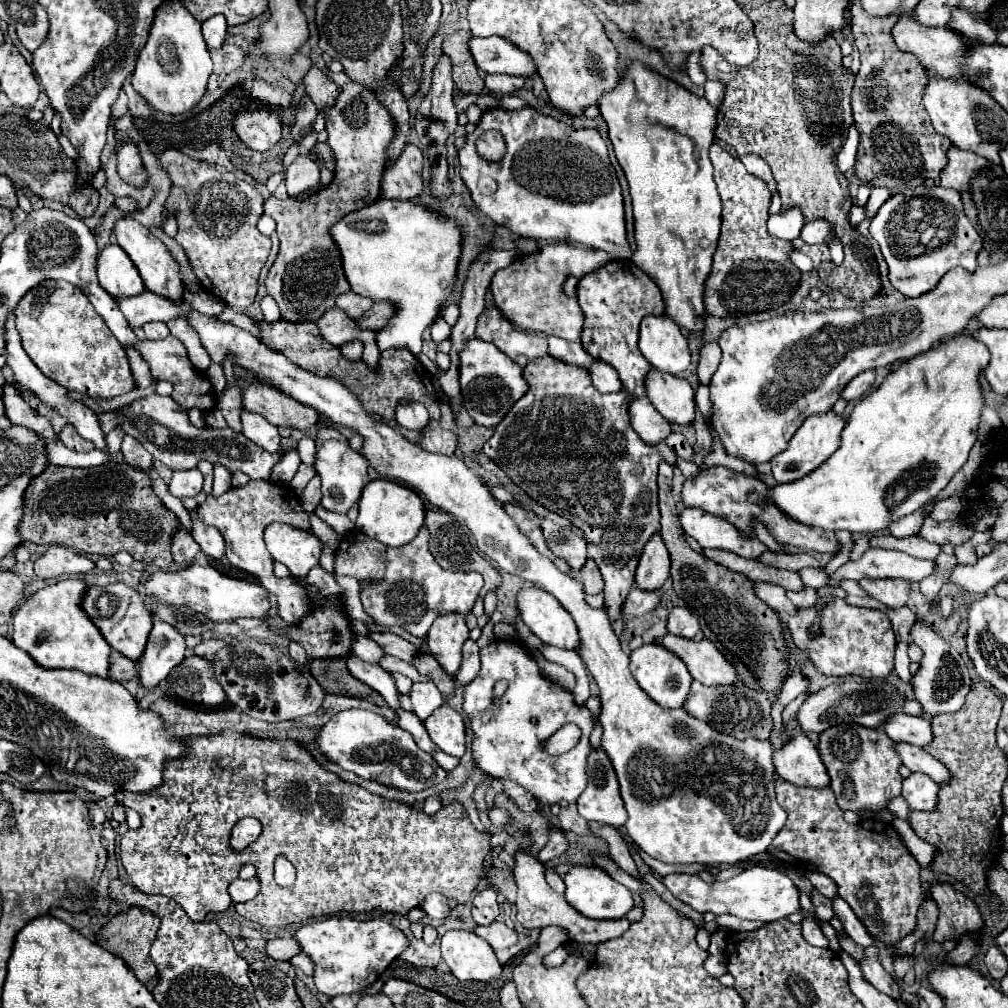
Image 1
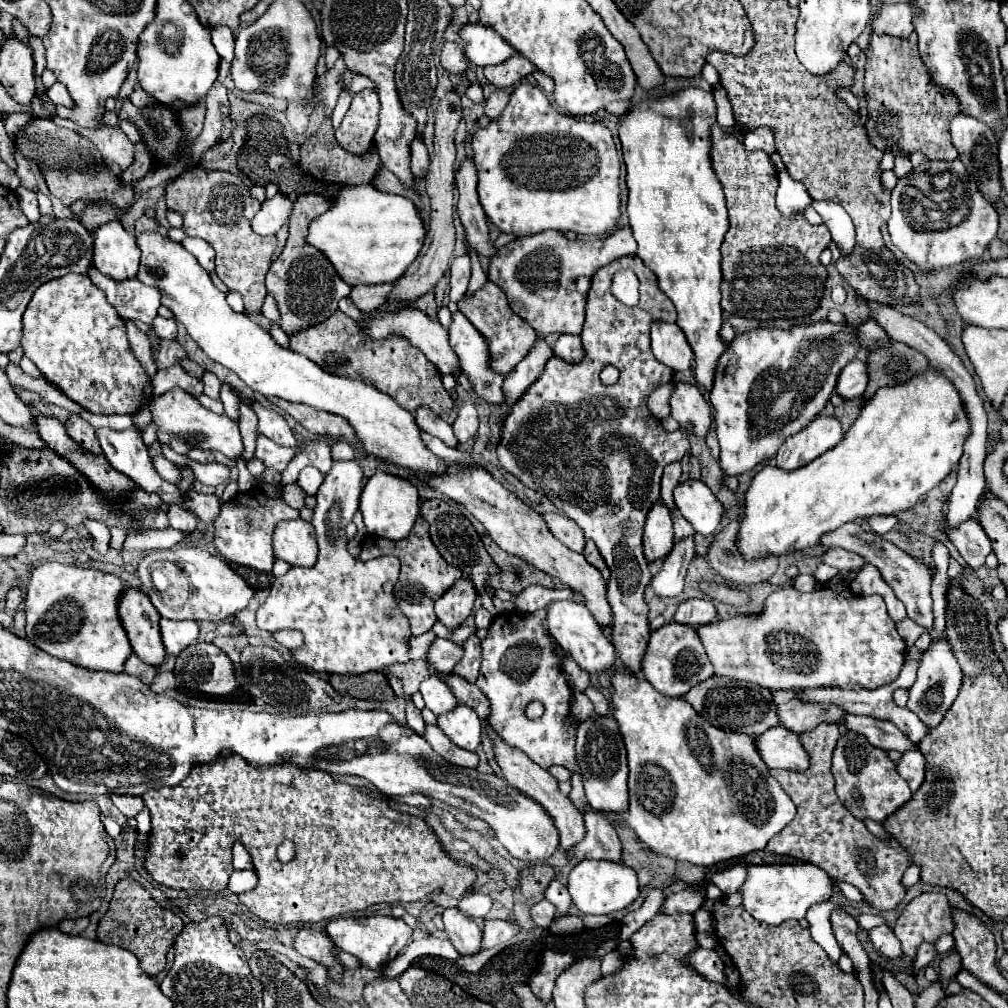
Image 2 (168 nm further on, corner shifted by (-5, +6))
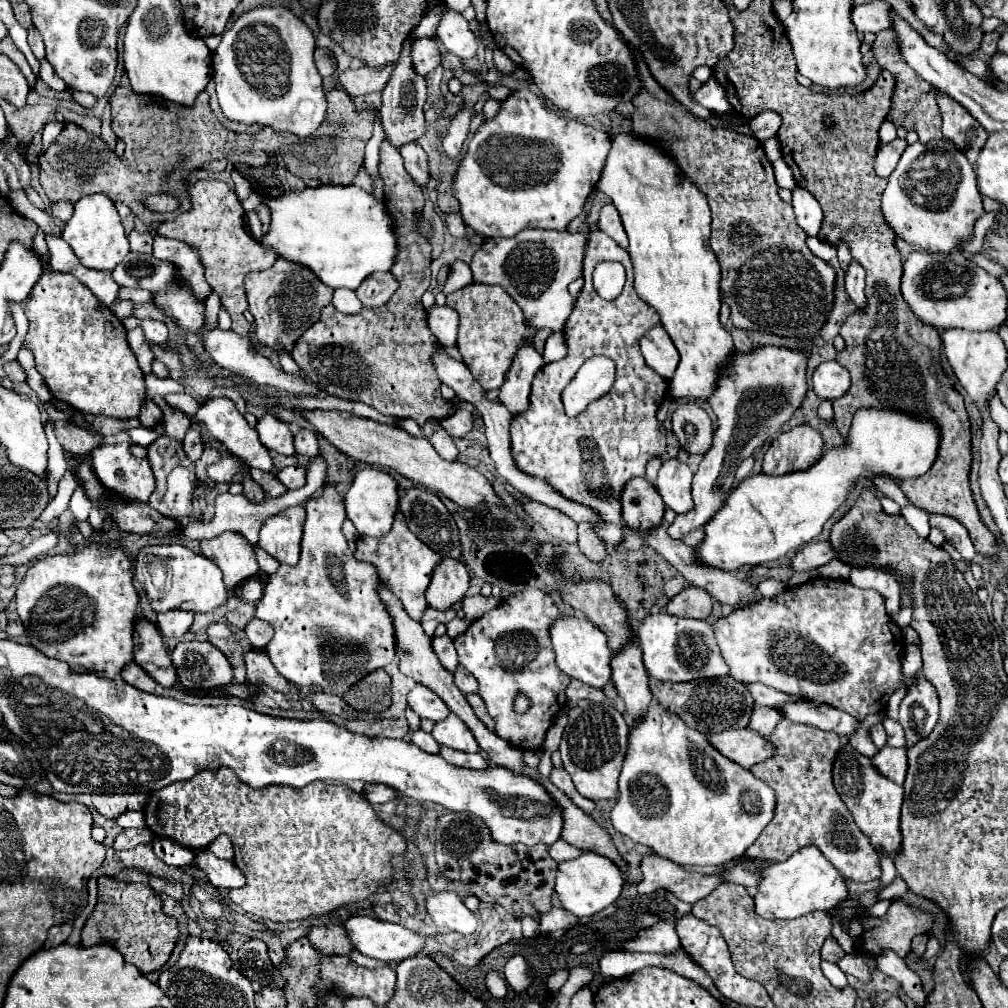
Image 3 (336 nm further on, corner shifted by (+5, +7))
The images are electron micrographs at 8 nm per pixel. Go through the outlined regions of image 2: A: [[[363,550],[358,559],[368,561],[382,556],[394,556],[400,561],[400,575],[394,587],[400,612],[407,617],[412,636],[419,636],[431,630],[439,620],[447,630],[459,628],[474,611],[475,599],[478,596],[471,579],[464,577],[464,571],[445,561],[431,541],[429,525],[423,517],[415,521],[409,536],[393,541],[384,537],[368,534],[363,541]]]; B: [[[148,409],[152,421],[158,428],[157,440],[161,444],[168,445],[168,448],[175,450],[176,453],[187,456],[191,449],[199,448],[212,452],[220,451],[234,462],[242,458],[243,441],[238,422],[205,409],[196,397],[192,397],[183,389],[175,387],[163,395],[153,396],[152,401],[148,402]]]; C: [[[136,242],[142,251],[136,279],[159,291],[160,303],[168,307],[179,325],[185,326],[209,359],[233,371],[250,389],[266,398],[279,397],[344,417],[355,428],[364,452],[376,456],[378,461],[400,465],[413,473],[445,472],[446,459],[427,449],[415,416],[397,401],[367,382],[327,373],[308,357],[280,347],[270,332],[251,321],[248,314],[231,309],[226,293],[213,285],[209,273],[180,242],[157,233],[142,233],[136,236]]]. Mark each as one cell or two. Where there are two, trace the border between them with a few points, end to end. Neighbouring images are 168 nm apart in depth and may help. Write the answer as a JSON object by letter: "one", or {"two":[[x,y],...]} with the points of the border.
{"A":{"two":[[463,577],[458,579],[433,604],[437,619]]},"B":"one","C":"one"}

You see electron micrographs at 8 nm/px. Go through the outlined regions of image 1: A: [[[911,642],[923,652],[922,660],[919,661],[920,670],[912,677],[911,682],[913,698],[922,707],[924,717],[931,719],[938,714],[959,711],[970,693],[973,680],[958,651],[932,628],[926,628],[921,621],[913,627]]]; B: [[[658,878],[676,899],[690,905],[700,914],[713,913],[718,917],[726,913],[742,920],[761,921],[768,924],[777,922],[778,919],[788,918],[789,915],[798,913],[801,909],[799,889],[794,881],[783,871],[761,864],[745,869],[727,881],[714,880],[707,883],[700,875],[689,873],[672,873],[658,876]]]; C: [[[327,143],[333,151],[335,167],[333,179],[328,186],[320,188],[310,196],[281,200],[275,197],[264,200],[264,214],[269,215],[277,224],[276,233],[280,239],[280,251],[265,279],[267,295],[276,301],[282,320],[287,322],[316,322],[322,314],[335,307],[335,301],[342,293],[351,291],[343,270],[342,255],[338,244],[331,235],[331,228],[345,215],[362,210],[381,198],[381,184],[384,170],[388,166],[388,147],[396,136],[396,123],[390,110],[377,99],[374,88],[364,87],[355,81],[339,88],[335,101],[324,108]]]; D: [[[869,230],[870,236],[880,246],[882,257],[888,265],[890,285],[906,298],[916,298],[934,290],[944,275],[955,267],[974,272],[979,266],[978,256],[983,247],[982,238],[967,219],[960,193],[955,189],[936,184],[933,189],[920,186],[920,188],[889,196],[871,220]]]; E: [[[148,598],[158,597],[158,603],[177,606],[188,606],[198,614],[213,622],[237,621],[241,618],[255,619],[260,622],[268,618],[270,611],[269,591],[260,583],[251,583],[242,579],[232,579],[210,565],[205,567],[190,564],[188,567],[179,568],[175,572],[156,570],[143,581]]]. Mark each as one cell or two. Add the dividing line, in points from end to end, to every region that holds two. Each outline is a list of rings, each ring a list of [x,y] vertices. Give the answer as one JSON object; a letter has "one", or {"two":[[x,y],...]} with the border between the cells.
{"A":"one","B":"one","C":"one","D":"one","E":"one"}

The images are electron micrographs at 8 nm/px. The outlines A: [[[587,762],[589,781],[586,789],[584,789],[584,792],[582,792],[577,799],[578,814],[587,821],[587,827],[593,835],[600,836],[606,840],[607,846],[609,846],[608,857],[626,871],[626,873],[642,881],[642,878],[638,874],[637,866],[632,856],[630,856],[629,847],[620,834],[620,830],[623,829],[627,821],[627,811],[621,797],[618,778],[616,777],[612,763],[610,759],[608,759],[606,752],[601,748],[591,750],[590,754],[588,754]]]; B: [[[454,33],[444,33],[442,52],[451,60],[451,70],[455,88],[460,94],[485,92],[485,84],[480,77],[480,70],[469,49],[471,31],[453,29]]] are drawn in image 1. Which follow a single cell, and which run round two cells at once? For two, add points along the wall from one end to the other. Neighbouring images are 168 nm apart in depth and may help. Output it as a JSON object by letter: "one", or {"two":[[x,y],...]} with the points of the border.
{"A":{"two":[[587,822],[603,822],[620,829]]},"B":"one"}

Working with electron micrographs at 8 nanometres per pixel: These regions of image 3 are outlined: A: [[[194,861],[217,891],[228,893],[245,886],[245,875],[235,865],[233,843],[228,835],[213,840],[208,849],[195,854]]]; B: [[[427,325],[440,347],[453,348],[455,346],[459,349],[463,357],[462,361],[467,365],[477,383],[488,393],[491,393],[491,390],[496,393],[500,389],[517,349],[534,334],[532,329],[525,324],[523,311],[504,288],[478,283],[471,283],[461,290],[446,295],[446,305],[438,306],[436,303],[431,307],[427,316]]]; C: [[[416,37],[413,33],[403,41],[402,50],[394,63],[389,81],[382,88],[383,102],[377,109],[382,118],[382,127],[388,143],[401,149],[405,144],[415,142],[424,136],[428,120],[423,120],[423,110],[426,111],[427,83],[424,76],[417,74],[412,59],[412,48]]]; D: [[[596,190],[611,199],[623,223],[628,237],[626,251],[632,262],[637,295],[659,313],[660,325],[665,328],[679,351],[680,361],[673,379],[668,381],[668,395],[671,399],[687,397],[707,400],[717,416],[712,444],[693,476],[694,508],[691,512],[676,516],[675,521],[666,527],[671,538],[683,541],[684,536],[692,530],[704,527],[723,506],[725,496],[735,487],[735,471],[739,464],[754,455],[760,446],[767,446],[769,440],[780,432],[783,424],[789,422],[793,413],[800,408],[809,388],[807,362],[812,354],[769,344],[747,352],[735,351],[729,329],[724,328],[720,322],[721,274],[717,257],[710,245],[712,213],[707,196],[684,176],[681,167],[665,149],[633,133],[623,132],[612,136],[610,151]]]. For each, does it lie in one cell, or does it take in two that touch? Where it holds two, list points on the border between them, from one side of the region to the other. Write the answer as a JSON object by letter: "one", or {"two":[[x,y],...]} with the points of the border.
{"A":{"two":[[207,849],[218,858],[233,860]]},"B":{"two":[[445,305],[448,305],[459,318],[456,347]]},"C":"one","D":{"two":[[734,350],[719,369],[715,385],[707,399]]}}

